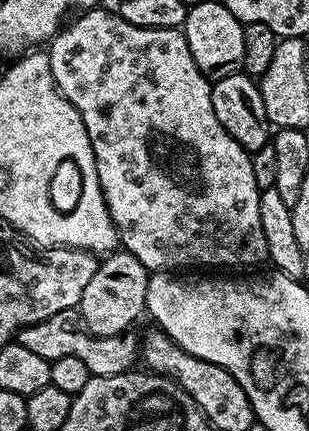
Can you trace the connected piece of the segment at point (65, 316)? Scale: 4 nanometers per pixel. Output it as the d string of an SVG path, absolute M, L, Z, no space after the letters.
M76 308L62 310L50 318L46 318L37 324L27 324L18 333L18 342L26 346L34 354L46 358L49 362L58 358L82 358L86 362L86 370L90 370L92 376L109 376L110 374L122 374L133 367L138 360L138 340L132 334L119 336L95 336L84 329L84 323L80 321L80 313Z

